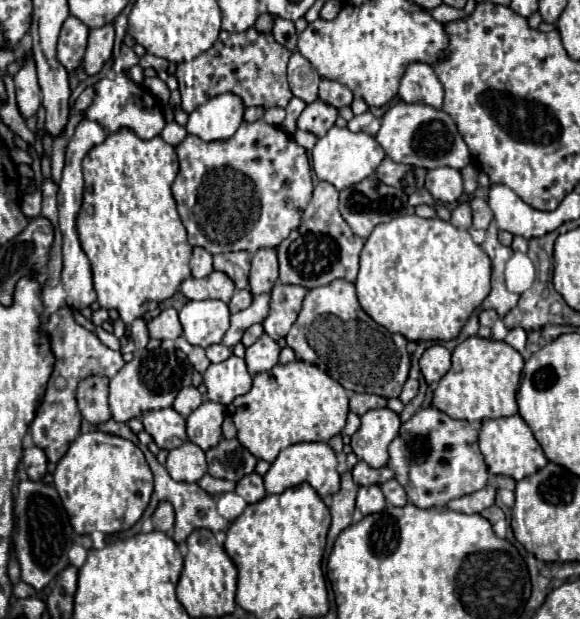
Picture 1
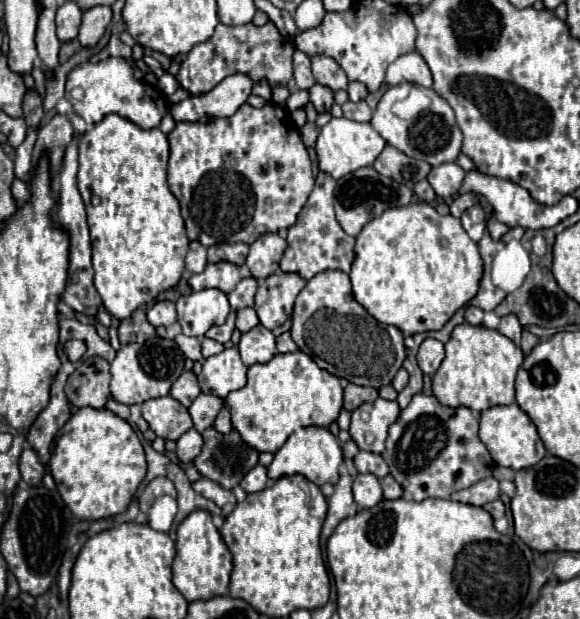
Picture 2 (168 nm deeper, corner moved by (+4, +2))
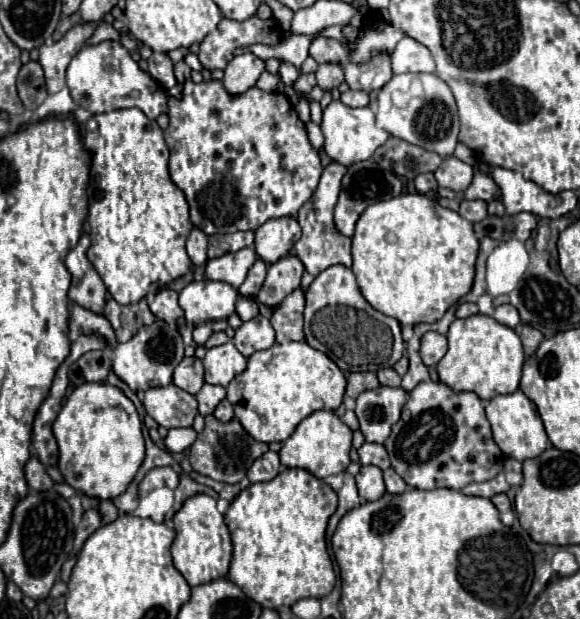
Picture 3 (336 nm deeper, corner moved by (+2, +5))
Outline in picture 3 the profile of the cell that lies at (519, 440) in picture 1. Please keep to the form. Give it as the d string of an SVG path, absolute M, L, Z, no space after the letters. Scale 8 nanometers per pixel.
M516 390L512 394L504 394L504 396L494 396L486 404L486 416L492 426L494 442L508 458L516 458L516 460L524 462L528 458L538 458L546 450L548 436L544 432L544 424L538 416L536 406L524 396L522 390Z

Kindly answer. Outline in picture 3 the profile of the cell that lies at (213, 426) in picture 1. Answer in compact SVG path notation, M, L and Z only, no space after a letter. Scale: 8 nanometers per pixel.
M204 384L202 390L196 394L198 400L198 412L202 416L208 416L214 412L214 408L226 398L226 390L222 386L212 386L212 384Z

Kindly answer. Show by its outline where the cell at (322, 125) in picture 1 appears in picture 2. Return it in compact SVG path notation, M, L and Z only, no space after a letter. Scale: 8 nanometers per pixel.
M314 83L310 87L310 101L314 103L318 113L320 111L328 111L332 107L332 103L334 103L334 91L330 87L326 87L326 85Z

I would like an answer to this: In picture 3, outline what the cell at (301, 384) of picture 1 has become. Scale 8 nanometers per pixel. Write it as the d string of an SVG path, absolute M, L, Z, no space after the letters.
M290 342L254 352L248 358L246 372L238 374L226 390L228 402L234 406L234 416L244 430L254 436L254 440L270 444L284 442L312 412L334 412L342 404L344 388L344 374L324 352L310 348L306 342Z

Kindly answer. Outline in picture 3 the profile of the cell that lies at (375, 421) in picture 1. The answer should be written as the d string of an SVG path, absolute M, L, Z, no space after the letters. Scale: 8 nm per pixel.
M386 386L362 392L356 398L356 416L360 420L360 430L366 442L386 442L392 424L396 424L400 418L406 398L408 394L402 388Z

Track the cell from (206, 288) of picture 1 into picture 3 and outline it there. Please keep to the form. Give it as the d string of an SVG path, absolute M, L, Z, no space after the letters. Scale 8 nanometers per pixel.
M252 248L228 252L224 256L218 256L206 262L206 278L220 280L220 282L230 284L232 288L238 288L244 282L254 262L256 262L256 252Z

